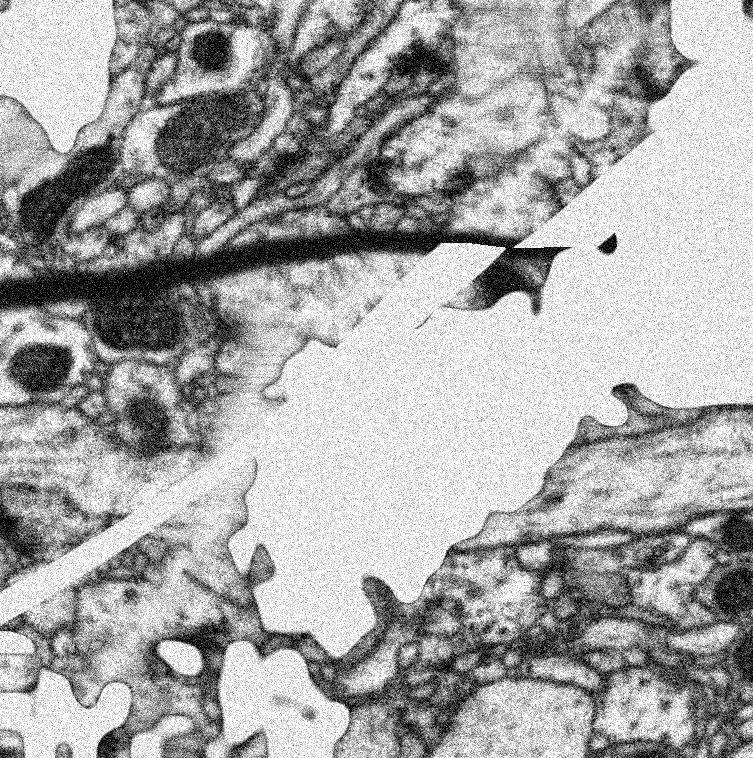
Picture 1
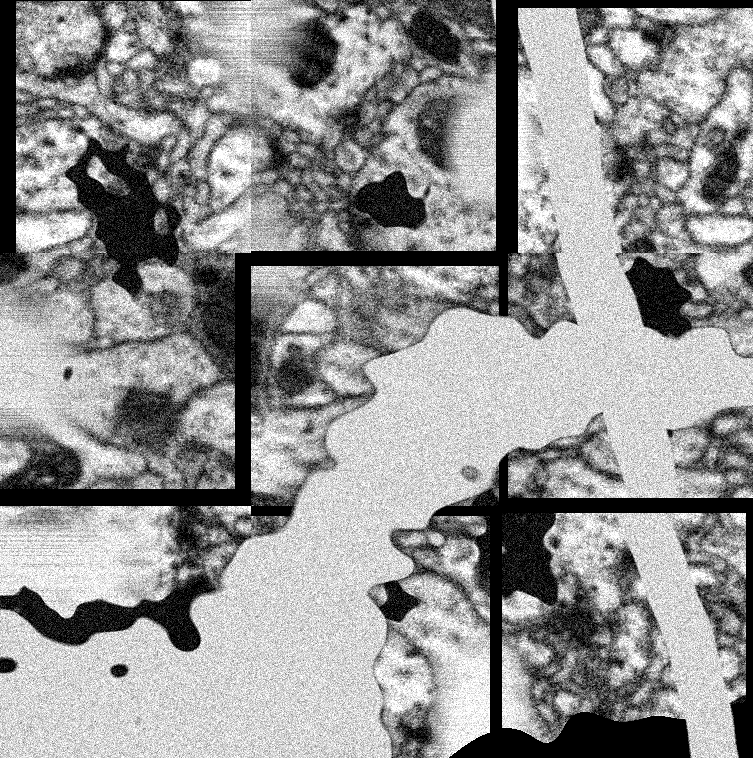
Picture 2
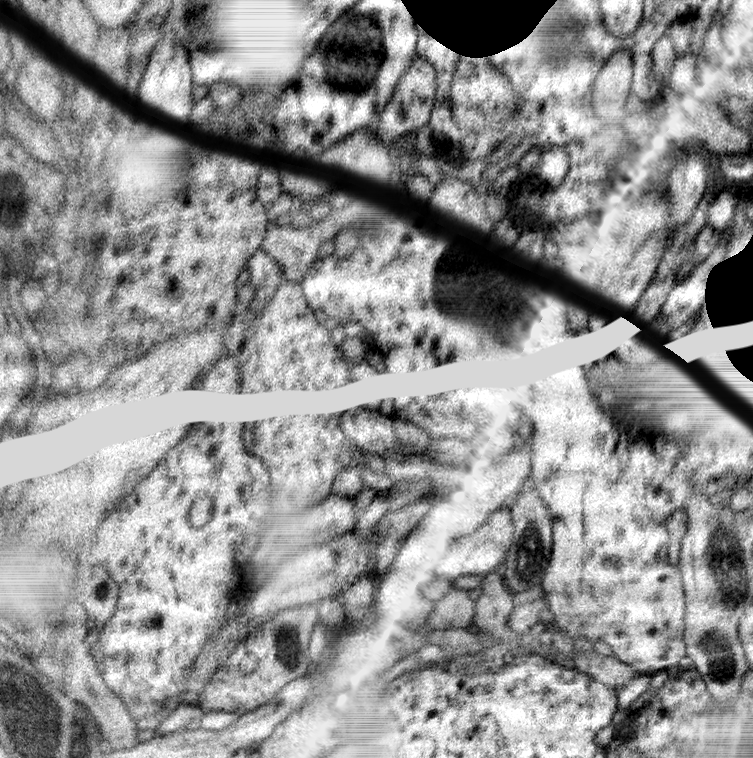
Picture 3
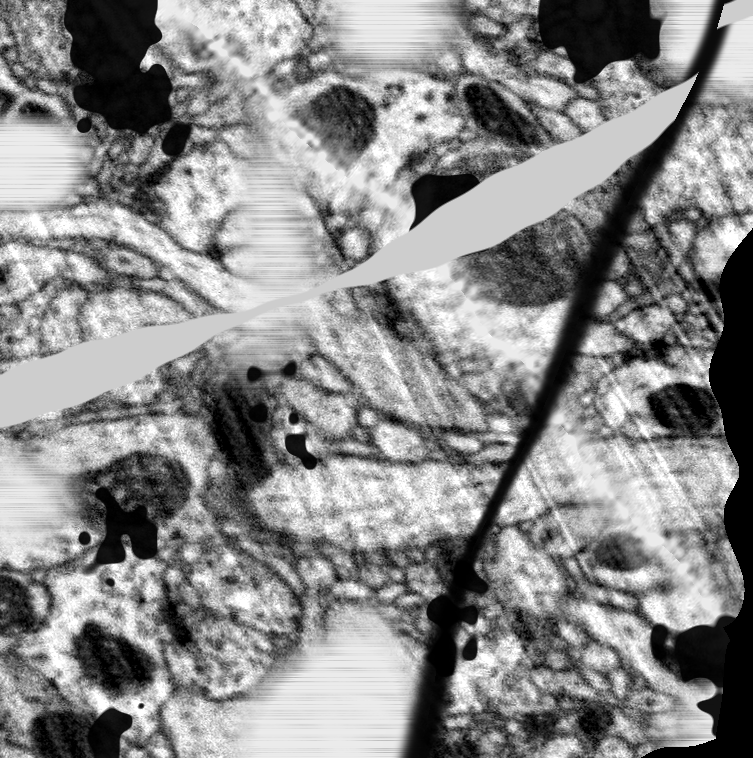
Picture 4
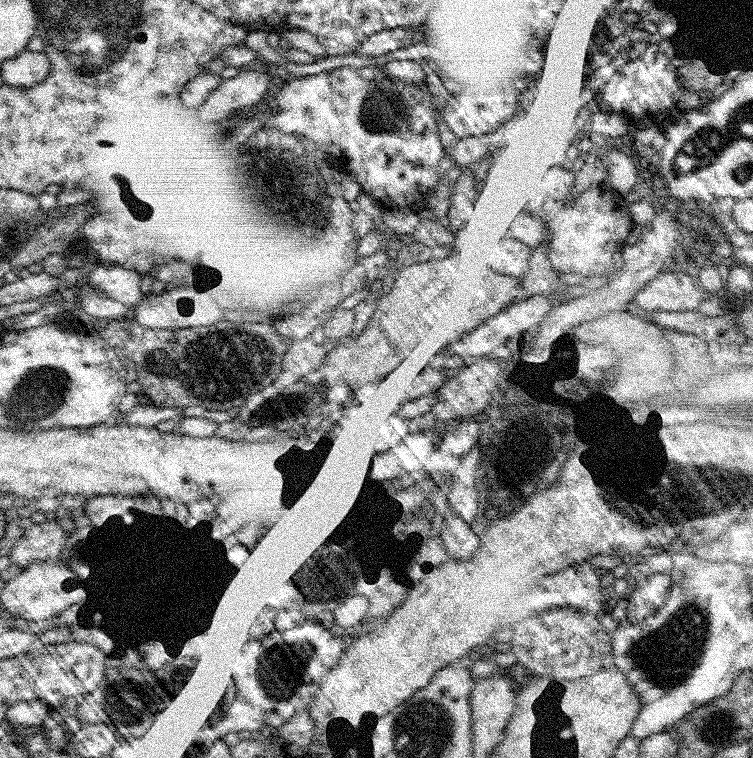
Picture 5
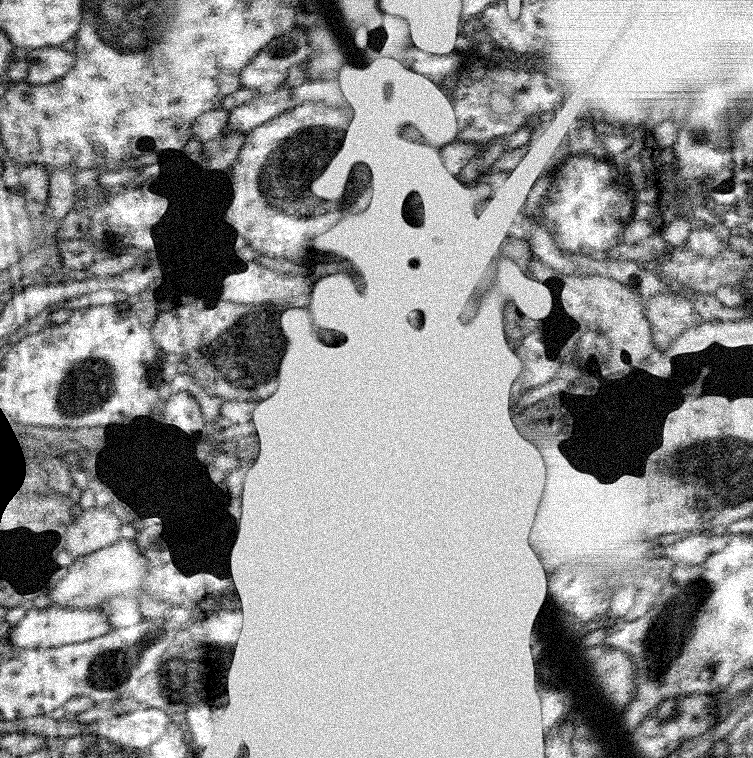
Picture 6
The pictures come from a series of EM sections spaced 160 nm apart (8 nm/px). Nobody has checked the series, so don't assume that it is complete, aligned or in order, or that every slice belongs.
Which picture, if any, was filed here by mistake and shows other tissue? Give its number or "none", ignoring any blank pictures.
3

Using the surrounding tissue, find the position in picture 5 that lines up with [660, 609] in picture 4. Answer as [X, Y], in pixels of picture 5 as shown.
[50, 601]

